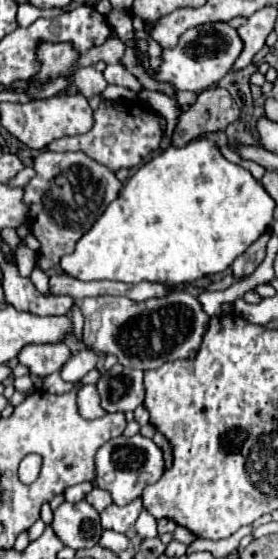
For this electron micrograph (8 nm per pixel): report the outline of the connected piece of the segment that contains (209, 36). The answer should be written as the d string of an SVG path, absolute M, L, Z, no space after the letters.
M224 22L204 24L198 28L186 30L180 36L180 42L174 50L164 50L162 52L164 62L160 64L158 74L154 76L154 72L150 72L150 76L158 78L158 80L172 82L176 86L176 90L202 92L202 90L218 84L232 70L242 48L244 48L244 44L232 26L228 26Z

